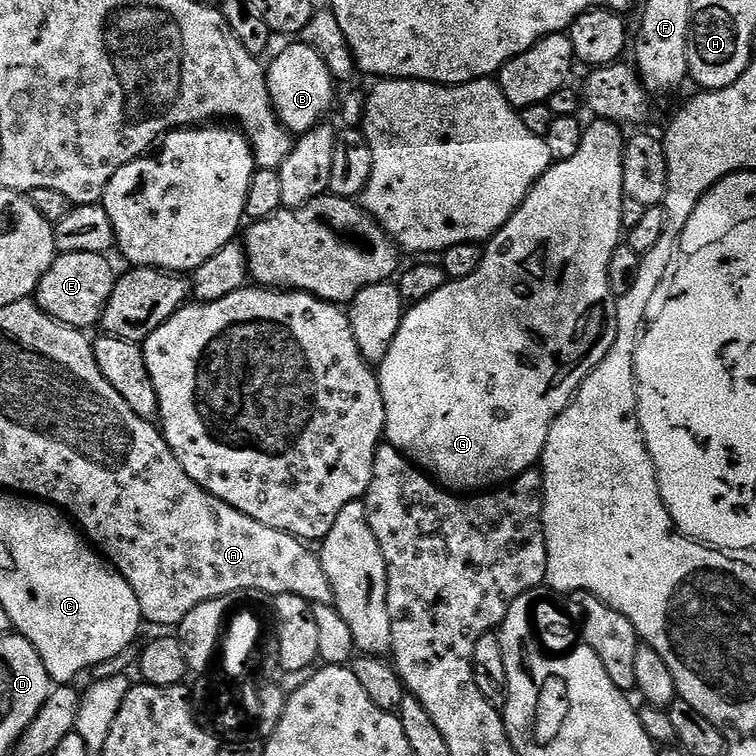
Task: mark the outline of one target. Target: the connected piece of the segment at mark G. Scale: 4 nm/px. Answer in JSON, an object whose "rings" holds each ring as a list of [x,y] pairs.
{"rings":[[[593,119],[584,130],[582,146],[578,146],[578,154],[574,158],[566,158],[553,163],[542,178],[526,194],[522,206],[498,230],[484,248],[482,266],[470,278],[453,280],[430,294],[422,302],[411,305],[405,311],[404,321],[400,324],[398,334],[394,334],[394,342],[390,342],[390,350],[386,358],[378,366],[380,389],[386,406],[386,426],[384,435],[387,443],[396,447],[409,457],[417,468],[435,478],[445,489],[456,494],[480,494],[485,490],[495,489],[516,479],[523,472],[531,472],[539,465],[544,454],[546,438],[550,434],[550,426],[562,414],[580,388],[580,383],[588,377],[610,354],[610,346],[616,341],[618,322],[616,321],[617,297],[610,290],[610,254],[622,243],[622,206],[625,198],[622,186],[622,158],[626,136],[621,125],[612,124],[608,120]]]}

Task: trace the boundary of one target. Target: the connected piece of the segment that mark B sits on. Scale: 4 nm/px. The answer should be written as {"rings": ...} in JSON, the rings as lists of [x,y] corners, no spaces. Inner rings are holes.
{"rings":[[[292,42],[289,48],[284,48],[269,63],[266,68],[270,100],[284,128],[293,137],[306,134],[325,119],[328,111],[333,111],[337,99],[337,81],[333,80],[330,70],[326,70],[326,62],[310,50],[303,42]],[[332,99],[333,104],[332,104]]]}

